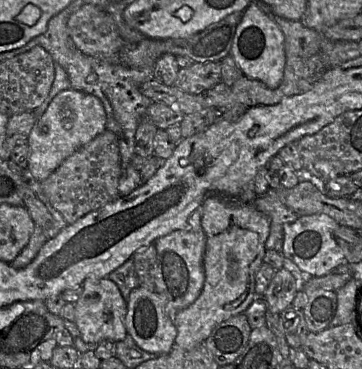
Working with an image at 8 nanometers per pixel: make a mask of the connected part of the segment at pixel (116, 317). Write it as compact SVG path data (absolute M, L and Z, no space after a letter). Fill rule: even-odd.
M91 277L82 283L83 292L75 305L74 323L80 337L87 343L98 344L102 341L118 342L128 335L125 317L127 304L119 287L108 277Z

